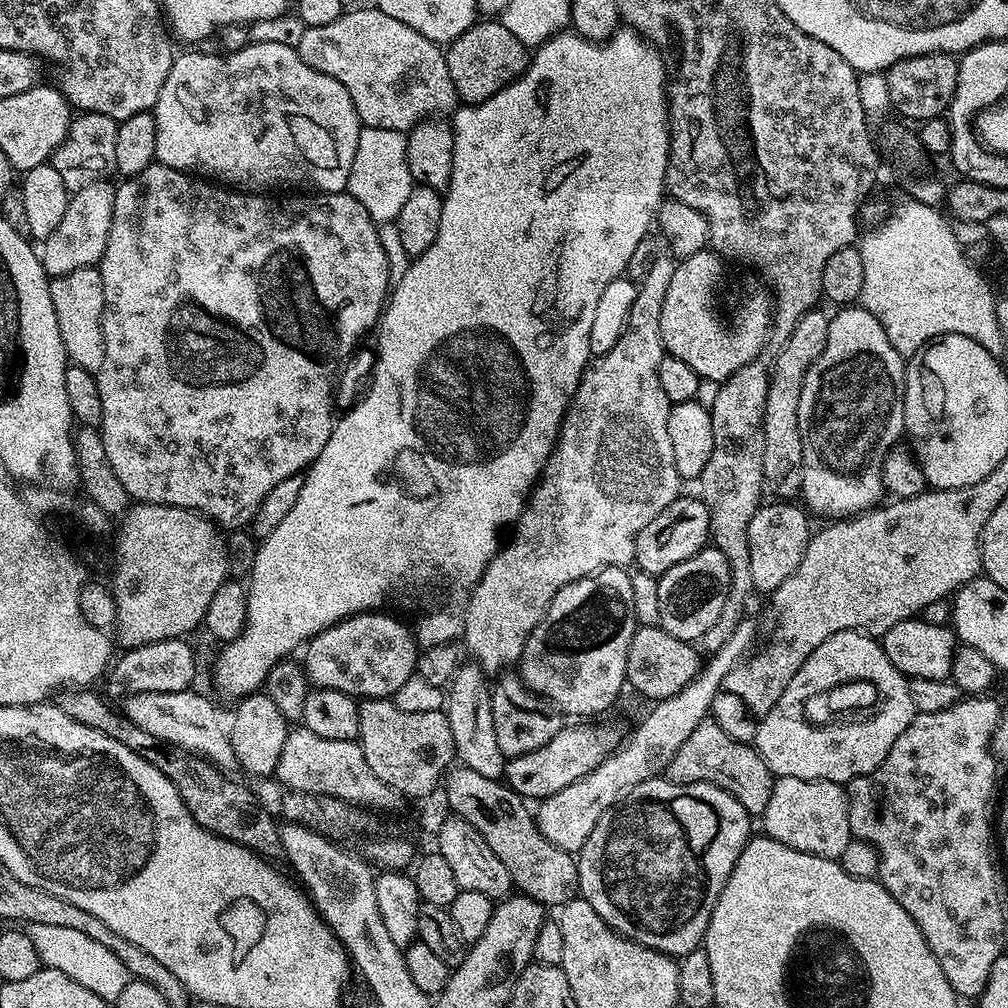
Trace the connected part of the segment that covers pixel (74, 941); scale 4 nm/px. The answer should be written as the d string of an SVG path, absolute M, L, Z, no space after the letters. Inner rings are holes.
M29 924L26 928L28 937L34 942L34 950L38 950L40 963L43 967L62 970L74 982L82 982L86 990L94 990L98 998L115 1002L118 994L128 985L129 969L118 962L118 954L106 950L102 942L94 942L82 930L70 930L70 926L46 926L45 924Z

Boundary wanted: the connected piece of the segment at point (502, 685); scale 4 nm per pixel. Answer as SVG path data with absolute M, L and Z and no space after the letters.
M508 670L495 681L492 693L492 713L494 714L494 734L498 738L498 746L506 758L530 754L550 742L554 734L558 734L562 727L562 713L559 708L555 708L548 700L543 700L537 692L531 692L520 679L515 671Z

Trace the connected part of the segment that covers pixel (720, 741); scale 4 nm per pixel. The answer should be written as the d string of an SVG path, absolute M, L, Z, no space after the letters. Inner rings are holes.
M705 718L696 727L694 734L690 734L690 738L678 746L678 754L674 754L668 763L666 779L675 784L718 786L731 794L752 818L763 817L774 783L772 771L755 747L751 743L730 738L730 734L726 734L726 730L711 718Z

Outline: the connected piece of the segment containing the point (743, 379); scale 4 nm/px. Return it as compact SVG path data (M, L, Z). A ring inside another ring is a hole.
M757 358L750 361L746 366L742 366L729 380L723 381L717 387L716 397L711 406L712 425L714 426L714 450L710 454L710 462L706 462L706 470L698 478L700 484L699 495L702 497L704 505L708 508L710 518L711 547L716 548L726 558L730 566L732 581L730 582L730 594L726 598L726 606L722 606L722 614L706 634L702 634L698 641L701 653L711 654L722 650L726 642L730 642L730 634L738 630L740 621L745 619L744 607L748 604L748 599L754 596L752 579L750 578L750 542L748 541L748 527L750 518L762 506L760 491L765 491L764 471L762 470L762 454L764 453L764 407L766 406L766 394L768 393L768 377L770 368L767 363L763 364L763 359Z

